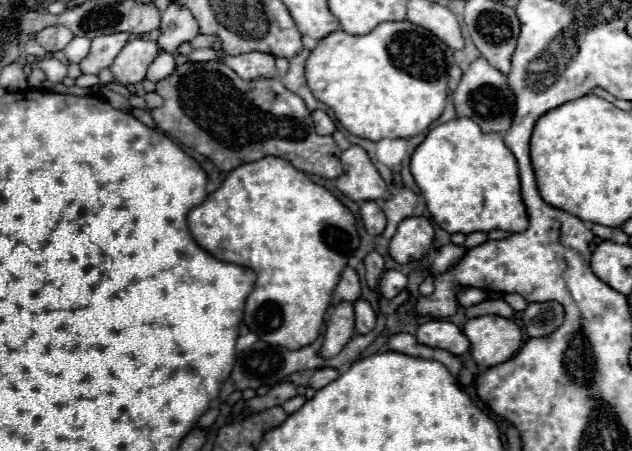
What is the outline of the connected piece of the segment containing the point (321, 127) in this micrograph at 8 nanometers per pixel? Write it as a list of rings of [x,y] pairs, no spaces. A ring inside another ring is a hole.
[[[312,111],[312,119],[316,125],[316,133],[320,133],[320,135],[332,135],[334,133],[336,125],[324,111]]]

